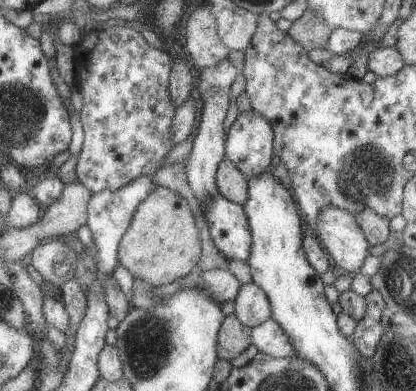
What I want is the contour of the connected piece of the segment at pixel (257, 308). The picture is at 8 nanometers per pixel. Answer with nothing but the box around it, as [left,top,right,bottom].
[233,282,271,326]

